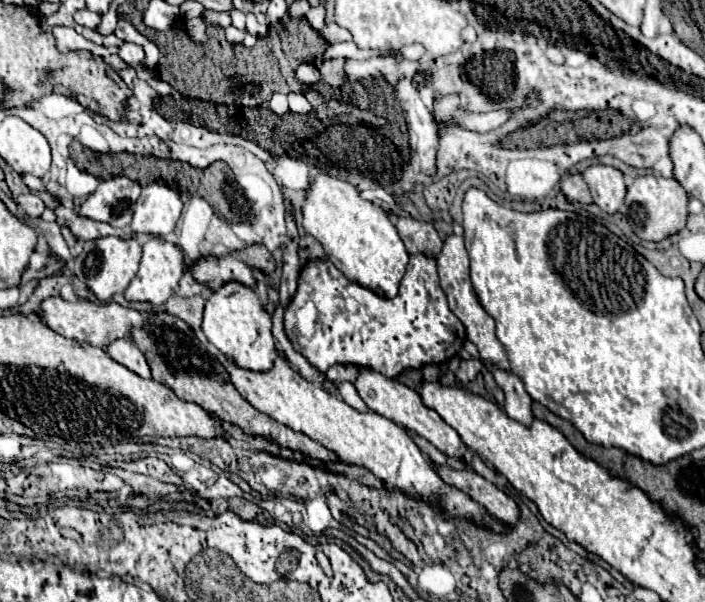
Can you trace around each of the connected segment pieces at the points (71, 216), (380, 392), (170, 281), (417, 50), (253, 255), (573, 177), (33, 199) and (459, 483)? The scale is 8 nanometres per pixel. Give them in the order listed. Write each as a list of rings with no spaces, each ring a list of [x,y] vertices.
[[[61,202],[55,206],[55,214],[57,218],[65,220],[67,222],[67,228],[77,236],[77,240],[95,240],[95,238],[101,238],[101,236],[131,236],[131,232],[127,234],[125,230],[121,228],[113,228],[105,222],[95,222],[95,220],[89,220],[89,218],[83,218],[81,214],[77,214],[75,210],[71,208],[65,208]]]
[[[363,368],[353,384],[355,384],[359,396],[363,398],[363,402],[369,406],[369,410],[375,410],[377,414],[381,414],[381,416],[385,416],[385,418],[413,430],[415,434],[419,434],[423,438],[427,438],[433,446],[437,446],[447,456],[463,458],[463,454],[467,452],[467,446],[461,442],[459,434],[449,424],[445,424],[443,418],[435,410],[425,408],[419,394],[413,388],[409,388],[409,386],[397,382],[397,380],[391,380],[391,378],[379,374],[379,372],[371,370],[371,368]]]
[[[149,236],[149,240],[143,244],[143,258],[137,276],[131,280],[129,288],[125,290],[127,300],[135,302],[151,302],[155,306],[163,304],[171,294],[177,292],[179,278],[183,276],[185,270],[185,258],[181,248],[175,242],[169,242],[161,236]]]
[[[416,44],[416,46],[409,45],[401,50],[403,59],[410,61],[418,61],[424,53],[425,48],[421,44]]]
[[[251,244],[251,246],[243,248],[243,250],[239,250],[239,258],[245,264],[251,264],[251,266],[263,270],[263,272],[265,270],[271,272],[275,268],[275,260],[273,260],[271,252],[265,246],[261,246],[261,244]]]
[[[579,172],[569,174],[561,180],[561,190],[567,196],[569,202],[581,202],[581,204],[591,204],[591,192]]]
[[[23,194],[23,196],[17,196],[15,202],[31,216],[31,218],[39,218],[45,210],[45,204],[41,202],[41,198],[37,198],[35,194]]]
[[[435,466],[435,470],[445,484],[471,496],[471,500],[479,502],[495,520],[501,520],[505,524],[517,522],[519,518],[517,504],[505,492],[497,490],[491,482],[487,482],[473,470],[455,470],[449,466]]]

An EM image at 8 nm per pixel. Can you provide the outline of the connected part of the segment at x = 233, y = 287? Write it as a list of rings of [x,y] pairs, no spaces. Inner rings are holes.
[[[225,282],[209,296],[203,312],[203,334],[221,354],[233,358],[241,368],[263,372],[269,370],[277,358],[275,338],[271,334],[271,316],[263,308],[255,290],[241,282]]]

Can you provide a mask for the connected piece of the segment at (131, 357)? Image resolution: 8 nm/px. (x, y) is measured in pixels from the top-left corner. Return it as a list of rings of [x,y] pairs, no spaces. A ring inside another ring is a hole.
[[[125,338],[113,340],[113,342],[111,342],[109,346],[105,346],[103,350],[105,350],[105,354],[107,354],[109,358],[113,358],[115,362],[119,362],[119,364],[123,364],[125,368],[133,370],[133,372],[139,374],[141,378],[151,378],[151,372],[149,372],[149,366],[147,366],[143,354],[139,352],[139,348],[137,348],[131,340],[125,340]]]

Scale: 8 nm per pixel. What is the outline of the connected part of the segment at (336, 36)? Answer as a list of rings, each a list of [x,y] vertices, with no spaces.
[[[335,22],[325,25],[320,31],[320,34],[329,44],[352,40],[350,32],[345,28],[338,26]]]

